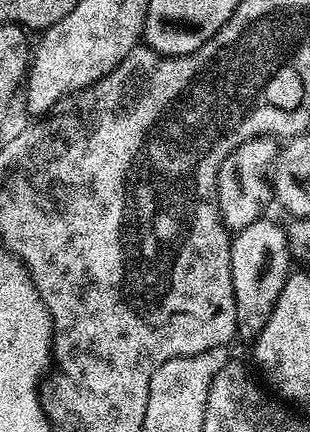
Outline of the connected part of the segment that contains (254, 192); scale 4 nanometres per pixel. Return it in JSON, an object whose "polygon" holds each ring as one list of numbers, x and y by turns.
{"polygon":[[270,136,254,138,252,142,238,146,225,160,225,164,221,164,217,172,217,204,228,231,238,232,249,228,249,224,259,221,268,213,267,205,273,202,269,175,280,149,280,143]]}

